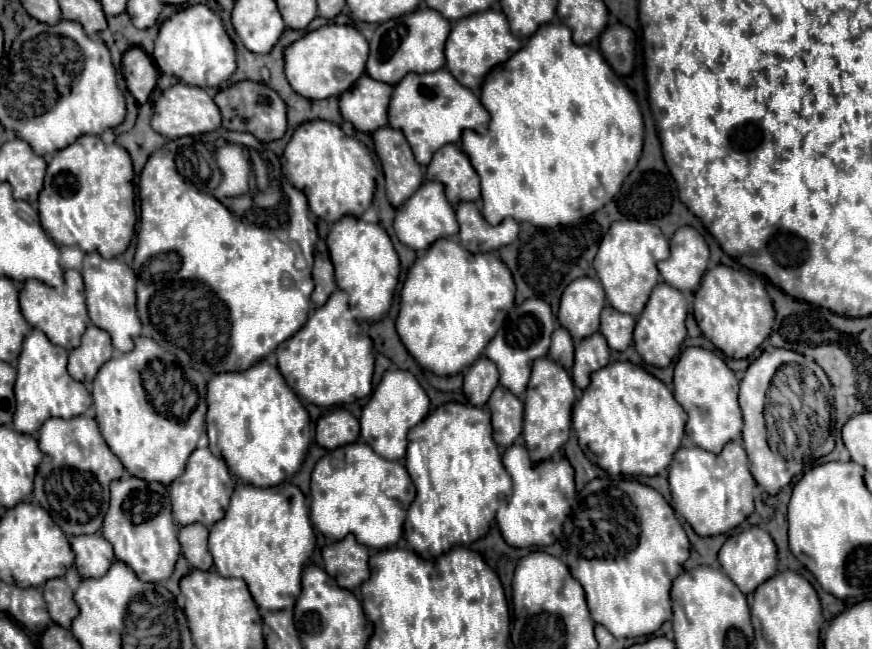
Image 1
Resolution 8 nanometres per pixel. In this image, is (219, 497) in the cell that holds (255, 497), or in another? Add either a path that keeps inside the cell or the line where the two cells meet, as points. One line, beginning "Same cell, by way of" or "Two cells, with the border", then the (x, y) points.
Two cells, with the border (209, 529), (225, 516), (225, 511), (229, 506), (230, 498), (234, 493), (237, 483)

